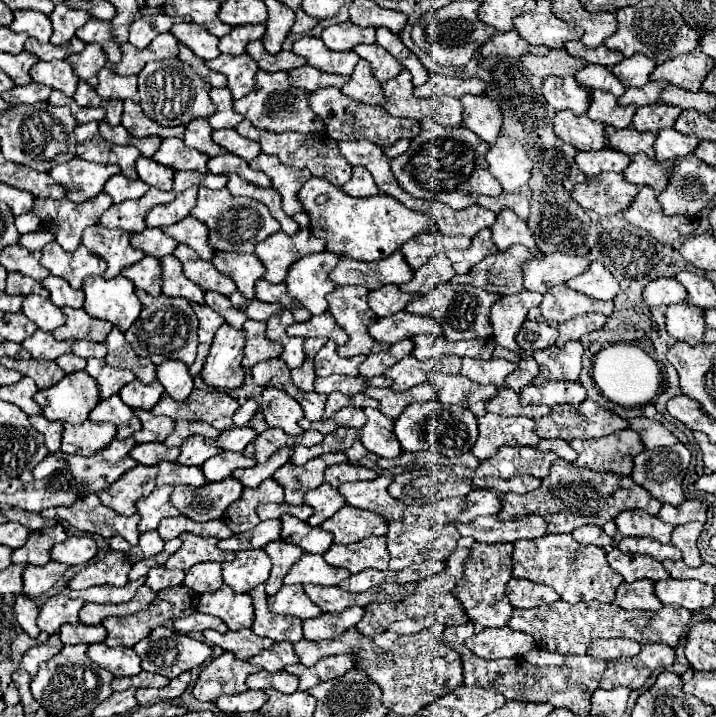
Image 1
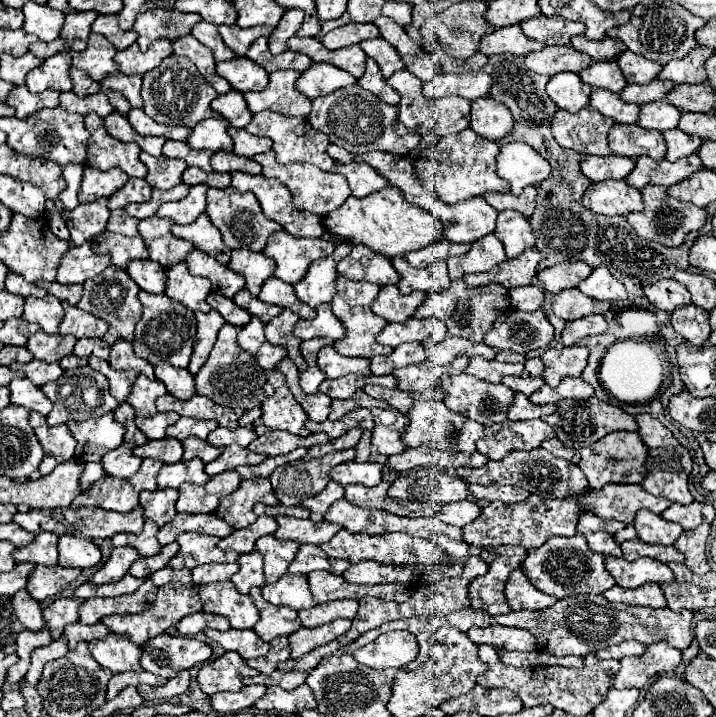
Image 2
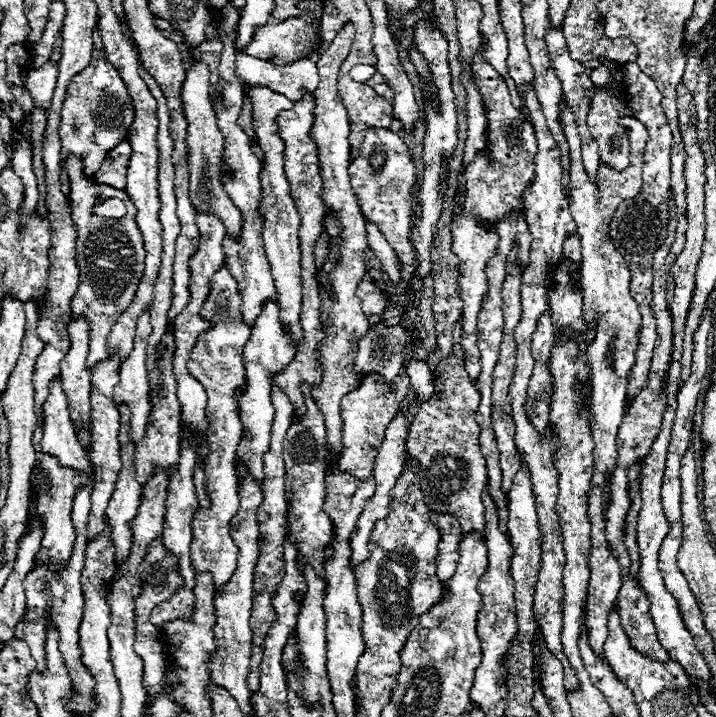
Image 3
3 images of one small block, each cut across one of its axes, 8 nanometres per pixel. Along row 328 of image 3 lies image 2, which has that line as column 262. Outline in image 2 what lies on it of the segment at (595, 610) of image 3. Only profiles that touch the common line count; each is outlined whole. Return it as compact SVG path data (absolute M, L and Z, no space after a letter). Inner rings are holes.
M252 588L250 596L254 598L254 604L260 612L260 620L254 626L254 632L264 640L272 642L276 636L288 636L300 628L298 612L288 606L274 606L266 602L260 594L260 588Z

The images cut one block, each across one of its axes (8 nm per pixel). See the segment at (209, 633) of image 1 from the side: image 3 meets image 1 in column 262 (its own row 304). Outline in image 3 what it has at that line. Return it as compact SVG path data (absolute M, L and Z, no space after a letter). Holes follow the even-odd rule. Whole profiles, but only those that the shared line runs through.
M626 64L624 66L624 82L630 92L630 104L634 110L634 118L640 120L648 128L648 142L646 142L646 154L644 154L644 186L640 194L632 200L620 202L612 222L610 222L610 236L616 244L616 250L624 256L624 260L630 266L632 272L632 282L630 282L630 292L634 300L638 302L640 314L642 314L642 328L640 328L640 344L636 352L636 364L630 372L628 378L628 398L626 404L632 400L640 388L646 386L648 380L648 370L650 370L650 360L652 360L652 350L656 342L656 320L652 318L650 302L652 302L652 260L654 252L664 244L666 240L666 228L668 228L668 188L670 188L670 144L672 144L672 134L666 124L666 116L662 112L662 93L658 90L655 82L644 74L636 64Z

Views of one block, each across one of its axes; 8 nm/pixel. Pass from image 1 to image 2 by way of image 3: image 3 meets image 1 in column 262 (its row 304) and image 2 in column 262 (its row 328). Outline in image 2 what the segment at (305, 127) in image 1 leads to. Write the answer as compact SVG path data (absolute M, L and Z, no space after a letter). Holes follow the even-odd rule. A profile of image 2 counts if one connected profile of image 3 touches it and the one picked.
M276 70L270 74L270 82L260 92L244 94L252 114L262 110L274 110L284 116L308 116L310 98L296 92L296 80L300 72L296 70Z

